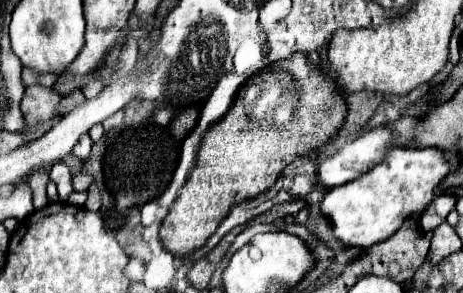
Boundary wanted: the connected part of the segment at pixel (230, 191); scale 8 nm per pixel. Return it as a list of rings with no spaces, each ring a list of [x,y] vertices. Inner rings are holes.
[[[274,62],[264,70],[256,72],[254,76],[250,76],[238,88],[230,110],[218,122],[214,122],[206,136],[202,138],[196,164],[184,188],[180,190],[180,196],[176,198],[172,210],[168,212],[160,226],[160,240],[170,254],[184,258],[194,250],[202,248],[206,240],[216,232],[218,224],[228,216],[232,206],[270,190],[272,184],[282,174],[282,170],[294,158],[324,146],[344,124],[348,106],[342,94],[338,92],[336,84],[324,78],[318,68],[308,68],[308,74],[302,74],[302,70],[300,74],[276,74],[276,72],[280,72],[280,62],[278,64]]]

